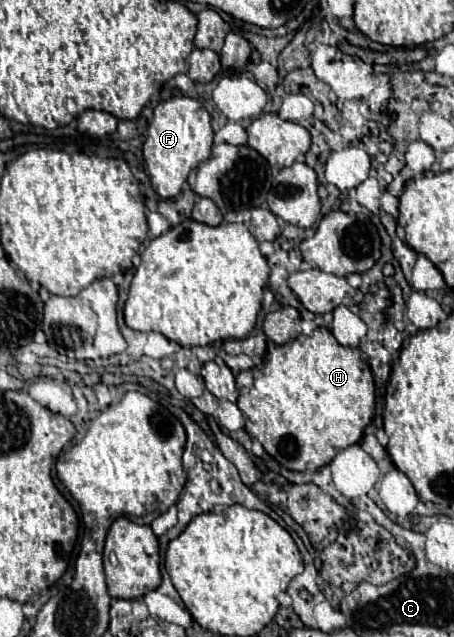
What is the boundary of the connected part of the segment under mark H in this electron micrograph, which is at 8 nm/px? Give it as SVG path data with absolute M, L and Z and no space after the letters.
M326 327L314 329L312 335L300 335L300 337L296 337L294 341L290 341L286 345L272 345L268 349L266 359L264 359L264 365L260 369L248 369L248 371L244 371L244 373L240 373L236 377L236 389L240 393L238 407L240 407L240 411L246 417L246 431L248 431L248 435L254 437L254 439L258 439L262 443L262 447L266 449L266 453L270 453L280 465L284 465L288 469L296 469L296 471L316 471L318 467L322 467L328 461L332 461L332 457L336 457L336 453L340 449L346 449L348 445L360 443L362 441L362 435L364 435L364 430L371 423L375 411L375 383L368 363L362 361L358 349L352 349L352 347L346 349L346 347L342 347L332 337L332 333Z

